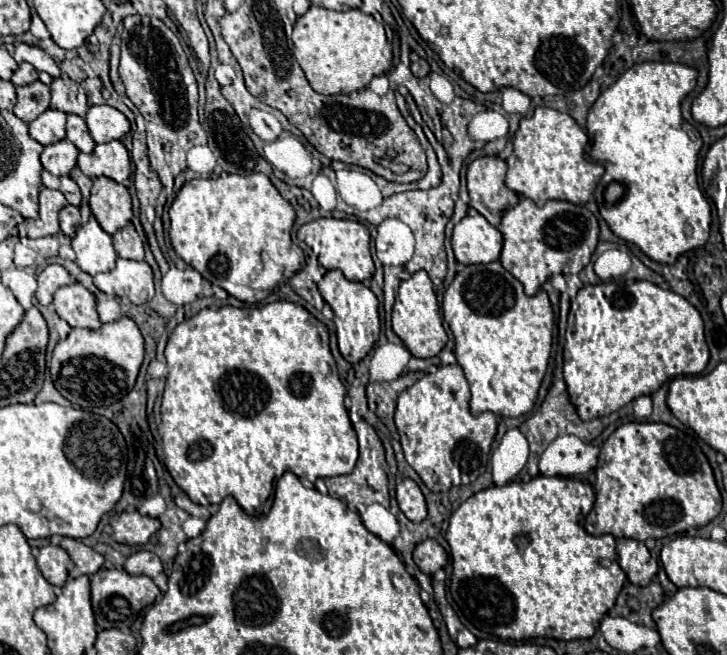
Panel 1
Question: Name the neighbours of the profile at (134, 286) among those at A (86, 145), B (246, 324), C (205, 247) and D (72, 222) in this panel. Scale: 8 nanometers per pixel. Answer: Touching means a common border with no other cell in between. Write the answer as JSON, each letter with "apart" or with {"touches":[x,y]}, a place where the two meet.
{"A":"apart","B":"apart","C":"apart","D":"apart"}

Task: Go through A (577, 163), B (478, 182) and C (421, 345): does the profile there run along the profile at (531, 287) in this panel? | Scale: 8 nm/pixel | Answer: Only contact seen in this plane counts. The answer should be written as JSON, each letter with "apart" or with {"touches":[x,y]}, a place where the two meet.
{"A":{"touches":[551,200]},"B":{"touches":[506,210]},"C":"apart"}

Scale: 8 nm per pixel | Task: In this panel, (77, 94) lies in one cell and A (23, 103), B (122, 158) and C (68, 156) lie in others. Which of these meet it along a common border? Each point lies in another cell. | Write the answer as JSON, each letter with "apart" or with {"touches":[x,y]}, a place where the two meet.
{"A":{"touches":[50,96]},"B":"apart","C":"apart"}

